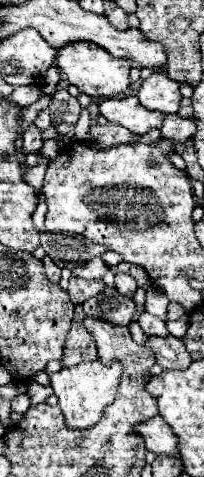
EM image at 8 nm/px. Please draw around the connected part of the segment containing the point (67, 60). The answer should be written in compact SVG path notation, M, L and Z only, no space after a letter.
M93 42L65 44L61 48L61 52L57 52L55 64L69 84L77 86L79 92L93 96L93 98L115 98L115 96L121 96L129 88L131 62L113 58L109 52L105 52L101 46L97 46Z

